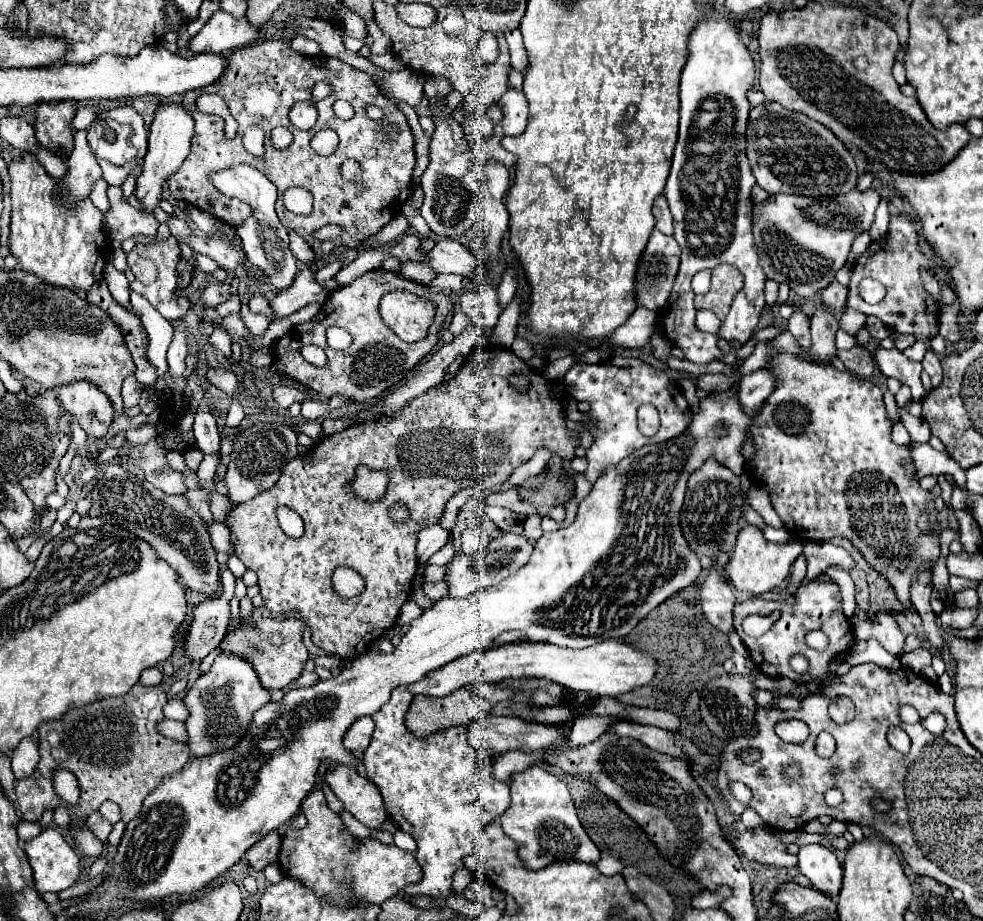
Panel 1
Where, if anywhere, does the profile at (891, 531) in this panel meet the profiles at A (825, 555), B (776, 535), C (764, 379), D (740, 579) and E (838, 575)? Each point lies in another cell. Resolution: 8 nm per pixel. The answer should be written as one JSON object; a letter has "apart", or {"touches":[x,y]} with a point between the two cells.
{"A":{"touches":[816,541]},"B":{"touches":[787,531]},"C":{"touches":[774,386]},"D":{"touches":[798,539]},"E":"apart"}

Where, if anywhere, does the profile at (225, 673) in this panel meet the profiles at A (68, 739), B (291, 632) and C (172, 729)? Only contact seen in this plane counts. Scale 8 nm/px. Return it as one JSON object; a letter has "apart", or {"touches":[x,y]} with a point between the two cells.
{"A":{"touches":[188,749]},"B":{"touches":[251,666]},"C":{"touches":[186,732]}}

